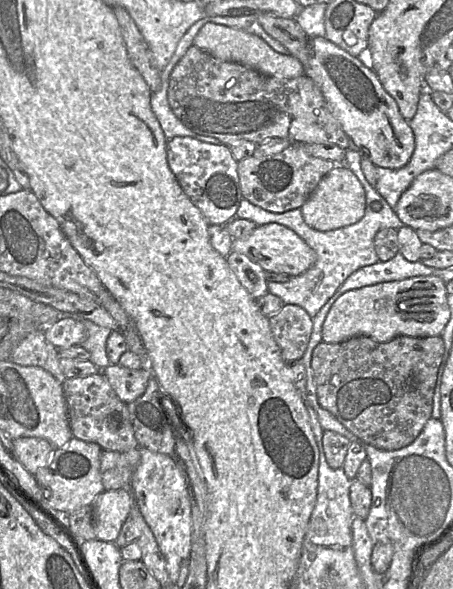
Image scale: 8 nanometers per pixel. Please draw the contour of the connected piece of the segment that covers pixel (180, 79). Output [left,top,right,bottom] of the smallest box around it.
[167,45,352,149]

